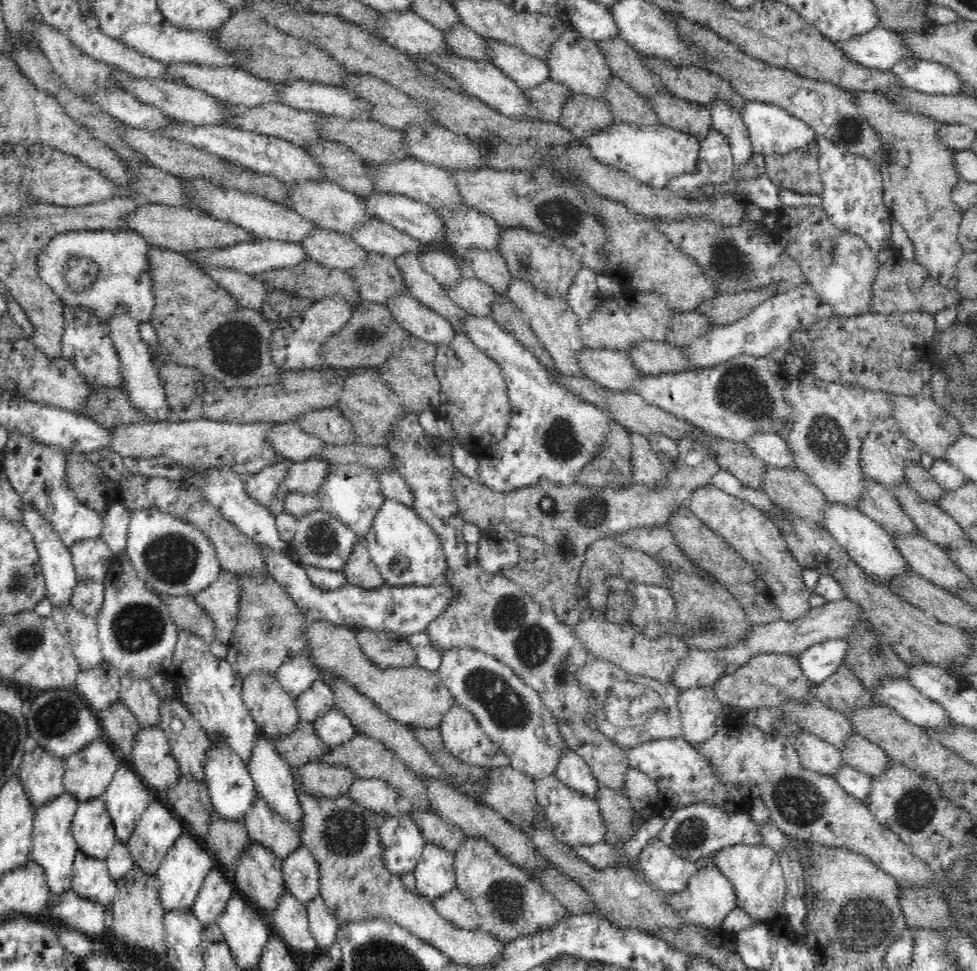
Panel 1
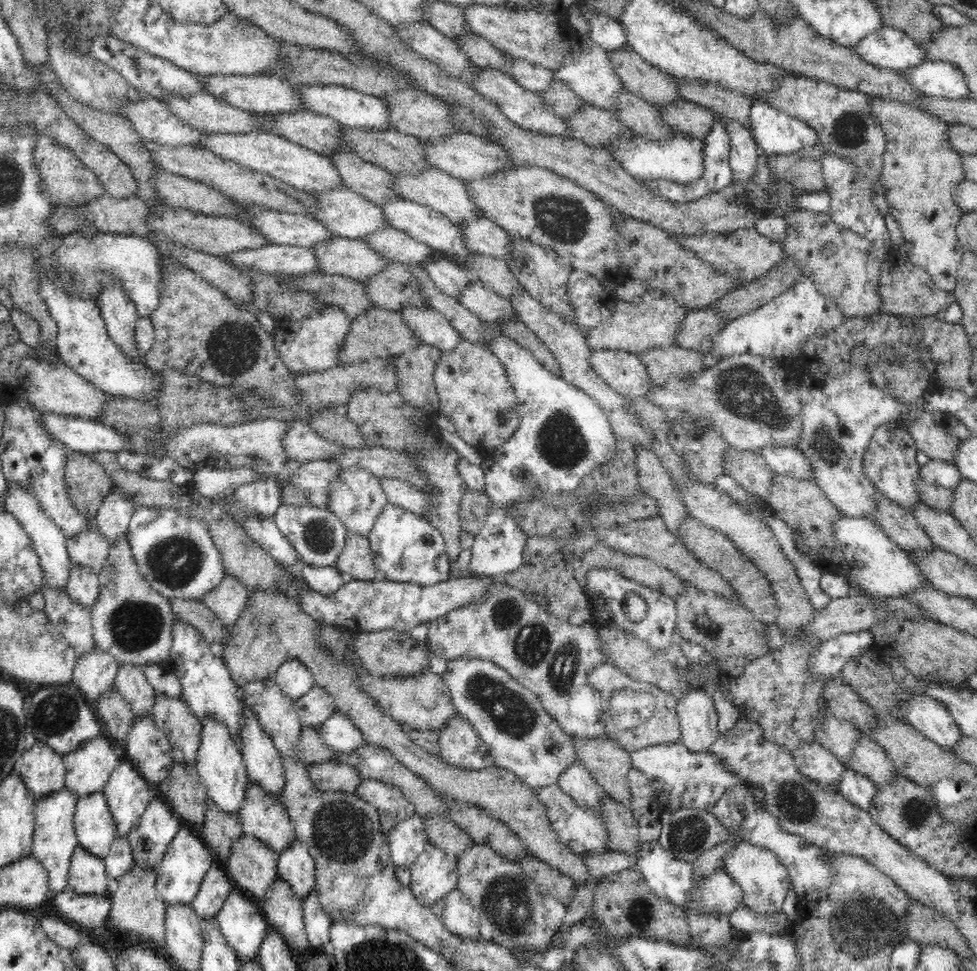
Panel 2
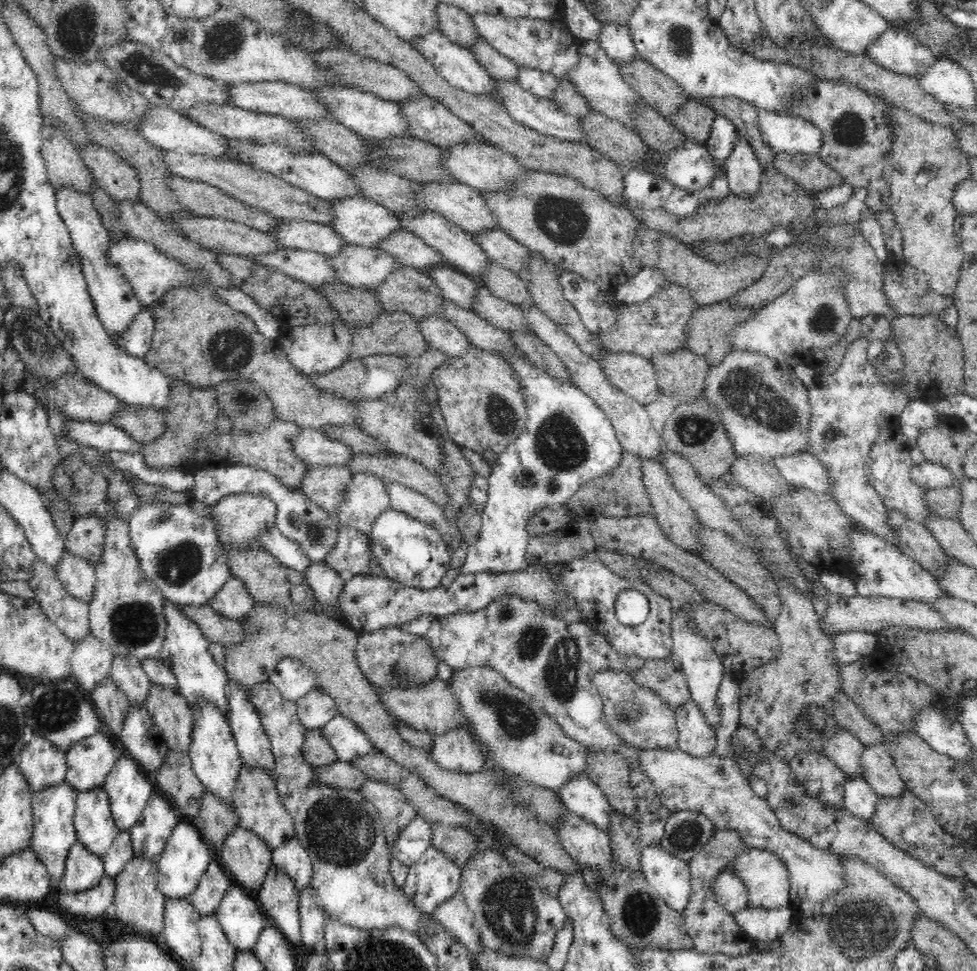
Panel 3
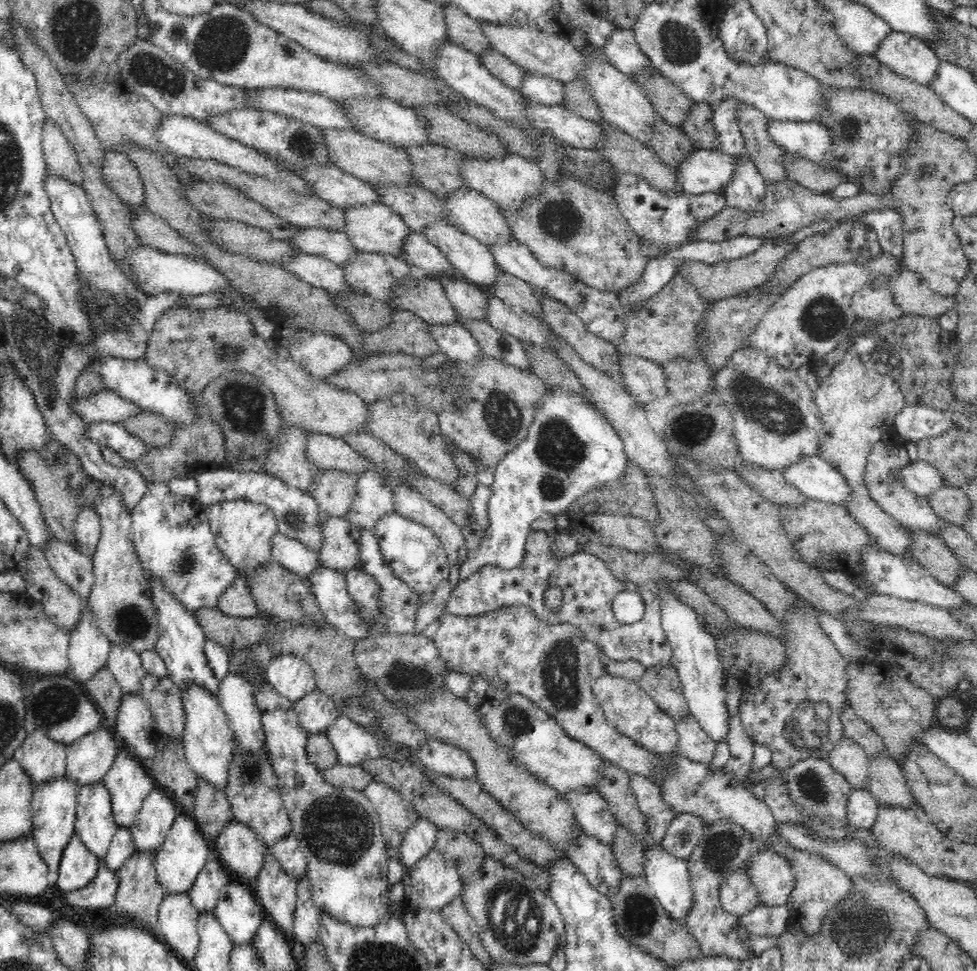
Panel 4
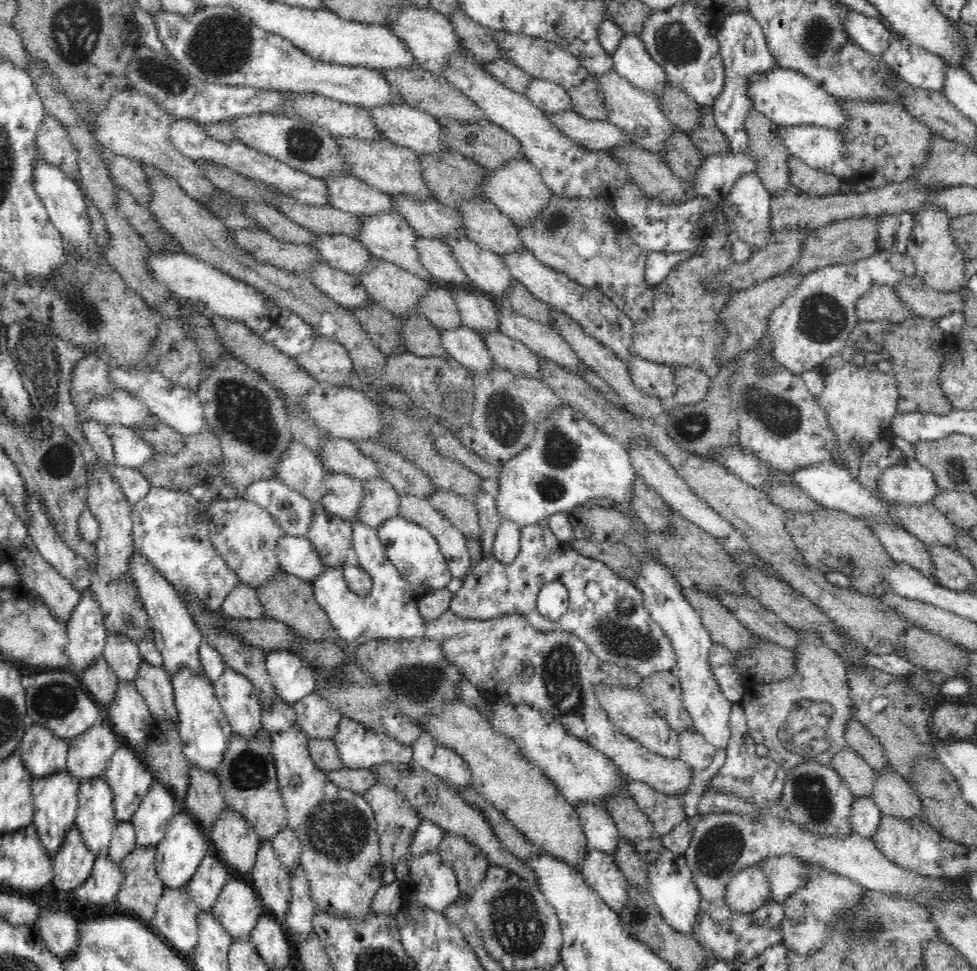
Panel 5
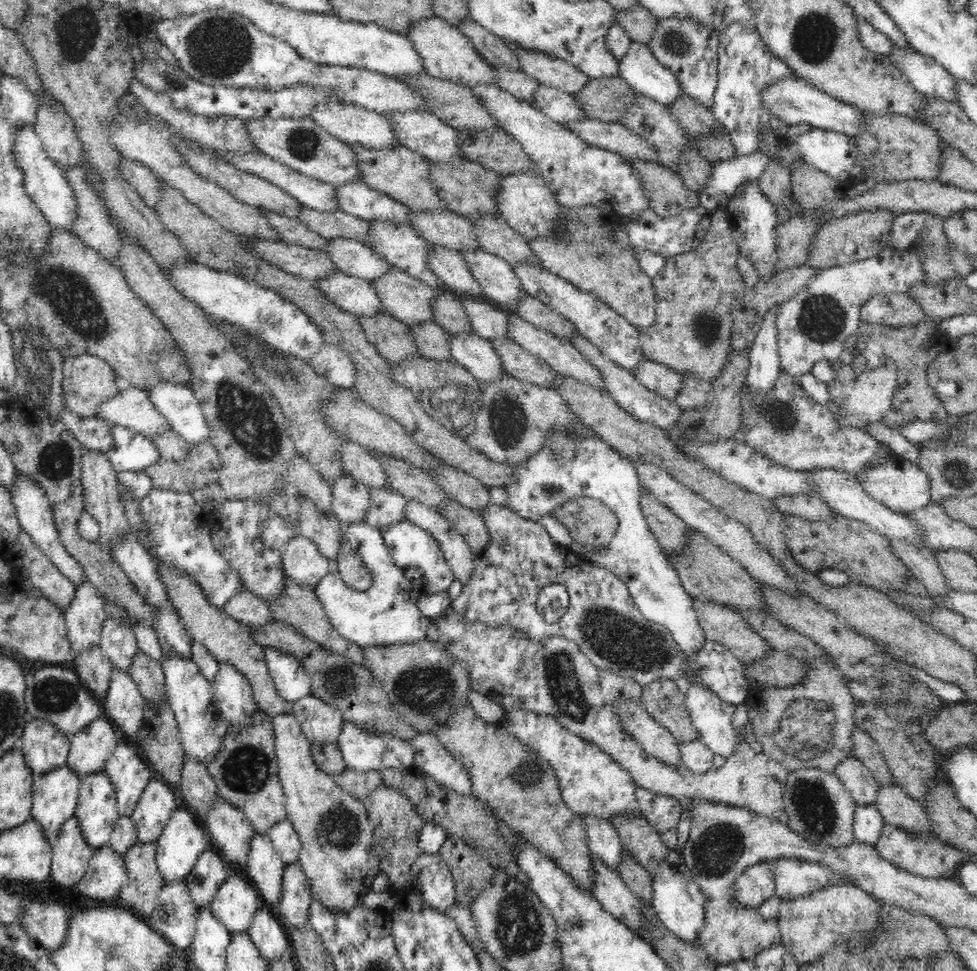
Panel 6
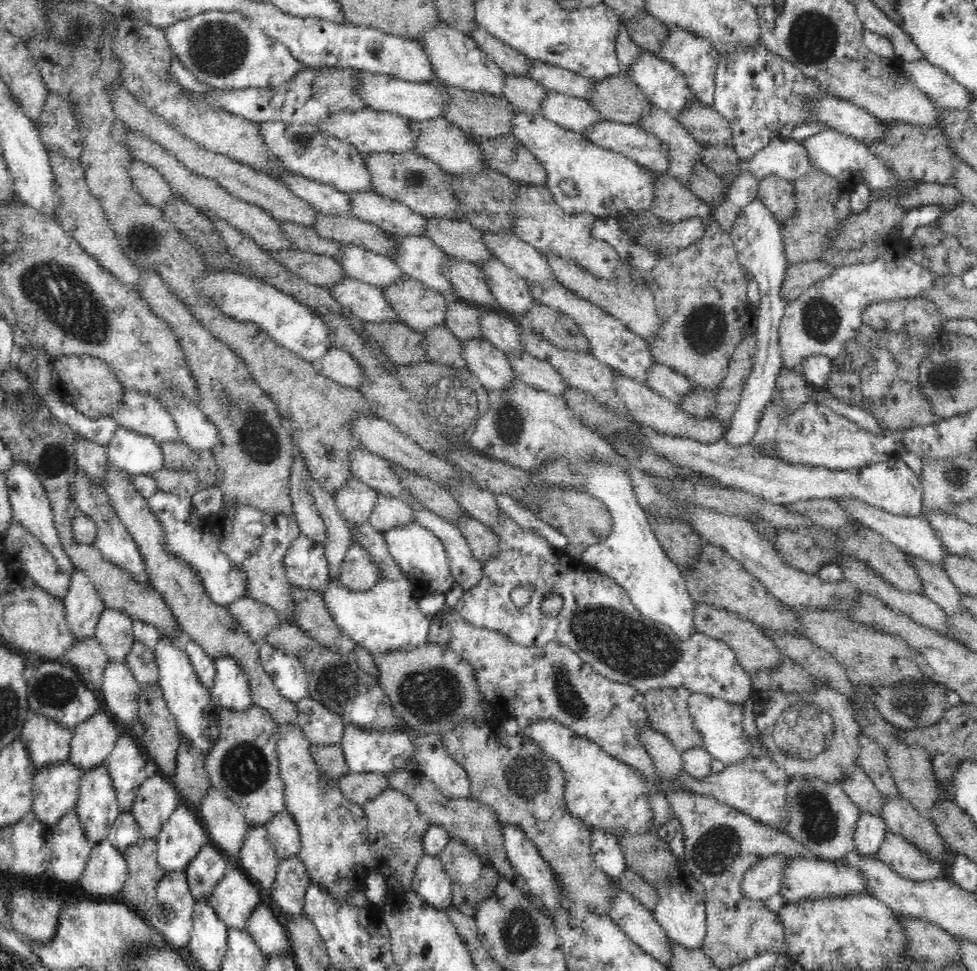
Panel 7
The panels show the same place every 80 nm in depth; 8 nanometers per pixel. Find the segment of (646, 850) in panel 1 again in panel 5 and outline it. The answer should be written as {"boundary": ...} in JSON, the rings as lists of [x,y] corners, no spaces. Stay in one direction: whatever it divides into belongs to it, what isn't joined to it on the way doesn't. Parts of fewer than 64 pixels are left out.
{"boundary":[[[663,847],[648,868],[649,892],[652,899],[658,905],[660,914],[666,924],[682,934],[692,935],[696,920],[698,920],[698,908],[700,906],[700,894],[695,886],[692,871],[688,866],[685,855],[676,854]]]}

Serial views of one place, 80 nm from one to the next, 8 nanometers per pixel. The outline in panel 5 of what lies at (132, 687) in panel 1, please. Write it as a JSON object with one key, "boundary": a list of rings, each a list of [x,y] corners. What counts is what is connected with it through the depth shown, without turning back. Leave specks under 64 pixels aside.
{"boundary":[[[113,632],[107,634],[103,658],[108,661],[120,682],[135,683],[142,660],[139,644],[122,634],[113,634]]]}

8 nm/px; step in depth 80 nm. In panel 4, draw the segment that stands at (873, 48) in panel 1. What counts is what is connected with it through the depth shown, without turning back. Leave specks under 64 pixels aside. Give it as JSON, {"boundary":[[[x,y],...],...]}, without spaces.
{"boundary":[[[890,32],[875,56],[892,72],[927,86],[936,80],[941,62],[928,44],[906,32]]]}

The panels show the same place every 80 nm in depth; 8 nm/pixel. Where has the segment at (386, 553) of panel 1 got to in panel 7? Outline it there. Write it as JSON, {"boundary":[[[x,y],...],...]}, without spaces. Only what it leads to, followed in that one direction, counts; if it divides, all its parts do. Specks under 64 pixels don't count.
{"boundary":[[[414,522],[408,526],[396,527],[383,533],[393,559],[409,578],[417,594],[445,594],[452,588],[455,578],[442,541],[424,526]]]}

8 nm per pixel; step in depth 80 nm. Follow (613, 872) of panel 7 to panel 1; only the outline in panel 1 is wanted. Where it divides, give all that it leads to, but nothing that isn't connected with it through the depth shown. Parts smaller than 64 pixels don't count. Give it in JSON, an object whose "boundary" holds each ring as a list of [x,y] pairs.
{"boundary":[[[567,750],[556,768],[555,775],[572,790],[595,798],[599,784],[588,764],[574,751]]]}

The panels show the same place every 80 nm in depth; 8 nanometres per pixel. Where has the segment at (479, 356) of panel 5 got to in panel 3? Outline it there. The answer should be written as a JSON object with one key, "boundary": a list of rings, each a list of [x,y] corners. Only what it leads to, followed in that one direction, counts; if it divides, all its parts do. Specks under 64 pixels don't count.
{"boundary":[[[428,316],[418,320],[420,331],[431,348],[441,350],[448,357],[458,358],[471,344],[466,334],[442,316]]]}

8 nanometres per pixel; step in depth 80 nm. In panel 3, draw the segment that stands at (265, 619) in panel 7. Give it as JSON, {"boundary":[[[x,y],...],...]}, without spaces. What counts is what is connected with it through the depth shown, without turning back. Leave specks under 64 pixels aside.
{"boundary":[[[236,577],[230,578],[210,600],[213,610],[230,620],[244,620],[255,608],[255,600],[246,585]]]}

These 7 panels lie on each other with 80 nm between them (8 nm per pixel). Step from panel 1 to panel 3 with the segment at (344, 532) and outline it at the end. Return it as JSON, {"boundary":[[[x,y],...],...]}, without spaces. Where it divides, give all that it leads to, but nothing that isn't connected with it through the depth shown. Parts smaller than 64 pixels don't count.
{"boundary":[[[228,464],[226,466],[205,466],[194,475],[194,499],[206,504],[215,505],[222,497],[230,494],[261,494],[274,501],[277,506],[275,526],[284,536],[296,541],[302,551],[308,555],[310,562],[325,562],[326,555],[334,548],[337,537],[338,519],[328,514],[316,503],[306,498],[302,490],[282,484],[268,471],[249,467],[248,465]]]}

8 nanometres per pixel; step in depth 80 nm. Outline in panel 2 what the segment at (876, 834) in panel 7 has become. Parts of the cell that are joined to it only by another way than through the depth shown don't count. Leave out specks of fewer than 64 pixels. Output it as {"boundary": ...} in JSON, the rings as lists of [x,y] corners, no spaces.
{"boundary":[[[845,768],[840,778],[838,791],[848,802],[868,811],[872,798],[876,796],[877,788],[867,776],[851,768]]]}

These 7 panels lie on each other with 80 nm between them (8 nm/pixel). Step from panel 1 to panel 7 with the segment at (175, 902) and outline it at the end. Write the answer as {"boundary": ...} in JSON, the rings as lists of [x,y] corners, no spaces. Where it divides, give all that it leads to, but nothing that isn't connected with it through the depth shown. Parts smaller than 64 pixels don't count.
{"boundary":[[[180,799],[156,837],[158,864],[164,872],[186,870],[201,846],[211,842],[197,811]]]}

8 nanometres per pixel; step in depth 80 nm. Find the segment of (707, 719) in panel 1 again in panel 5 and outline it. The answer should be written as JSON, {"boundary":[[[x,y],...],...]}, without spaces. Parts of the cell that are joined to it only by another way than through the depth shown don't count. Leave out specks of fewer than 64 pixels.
{"boundary":[[[684,730],[679,733],[679,760],[690,766],[692,771],[706,770],[714,759],[716,749],[697,731]]]}

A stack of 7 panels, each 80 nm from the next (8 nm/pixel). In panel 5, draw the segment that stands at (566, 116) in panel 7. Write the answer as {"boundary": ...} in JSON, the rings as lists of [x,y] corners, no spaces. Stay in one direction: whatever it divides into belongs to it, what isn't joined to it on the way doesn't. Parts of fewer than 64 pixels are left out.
{"boundary":[[[534,78],[526,88],[525,95],[548,117],[572,110],[572,99],[567,90],[549,80]]]}

